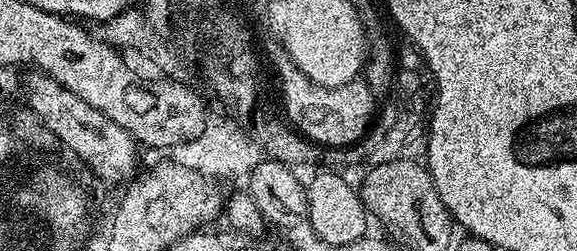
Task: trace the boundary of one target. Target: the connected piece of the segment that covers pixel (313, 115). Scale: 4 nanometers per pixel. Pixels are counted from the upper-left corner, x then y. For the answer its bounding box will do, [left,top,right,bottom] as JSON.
[273,54,375,148]

